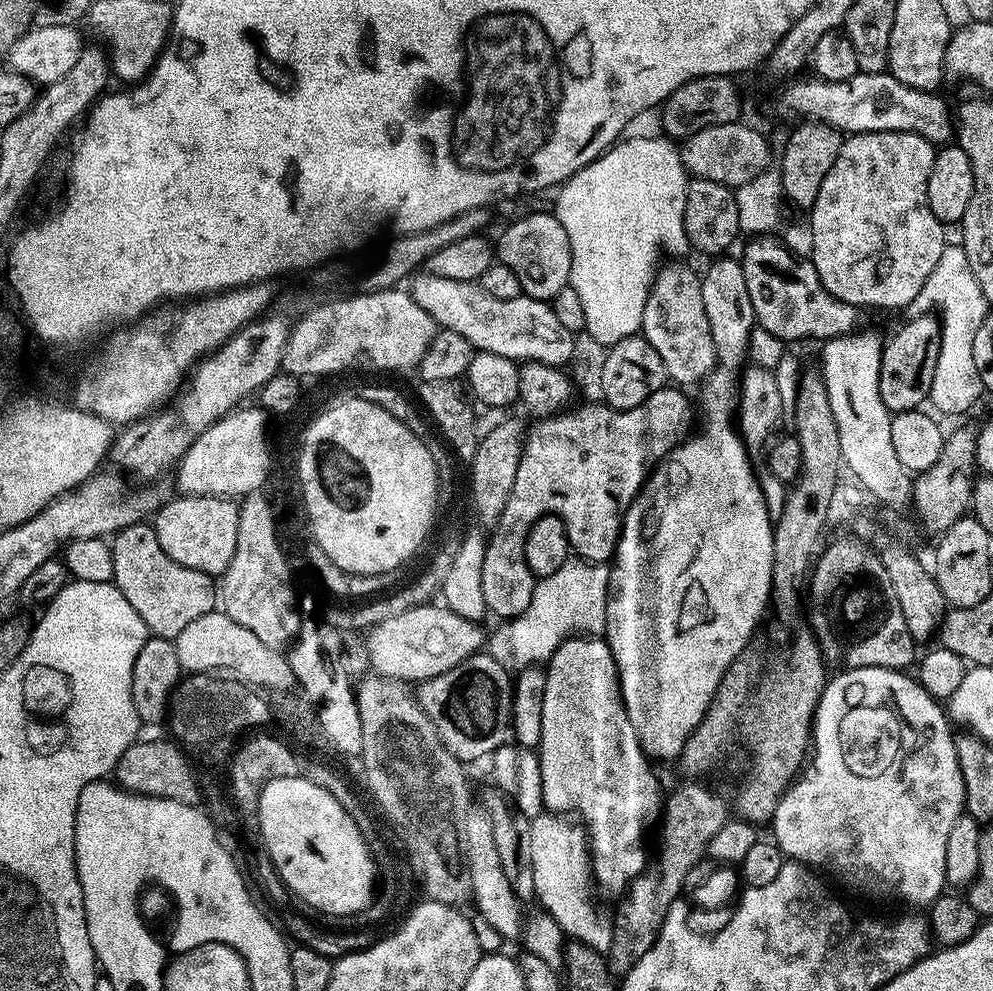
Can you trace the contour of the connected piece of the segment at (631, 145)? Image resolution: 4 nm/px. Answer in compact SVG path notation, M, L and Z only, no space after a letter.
M636 136L633 140L623 140L621 139L613 144L611 148L601 152L596 159L578 169L569 180L565 180L563 184L559 185L558 191L555 193L557 196L554 214L558 218L562 230L566 232L566 238L568 239L568 280L570 281L570 287L582 306L586 332L589 332L598 343L604 344L603 346L617 344L622 338L634 336L640 332L642 310L646 306L646 298L654 280L652 263L656 260L656 247L677 248L680 252L689 251L690 248L688 235L684 229L684 207L686 206L686 190L688 189L690 176L684 167L684 163L680 160L679 151L675 147L672 149L667 144L667 142L669 143L667 139L664 139L665 141L655 140L652 136Z

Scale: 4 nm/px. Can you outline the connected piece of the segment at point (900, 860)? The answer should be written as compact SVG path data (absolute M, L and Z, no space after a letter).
M843 671L833 680L831 677L820 693L810 737L808 773L806 768L778 802L770 821L776 835L774 843L789 861L807 864L821 873L833 872L848 888L893 892L906 903L923 909L945 891L946 842L954 822L965 811L953 725L936 697L921 686L919 679L911 680L907 671Z

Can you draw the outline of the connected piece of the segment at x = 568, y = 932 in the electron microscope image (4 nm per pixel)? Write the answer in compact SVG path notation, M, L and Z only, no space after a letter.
M541 814L531 817L529 824L532 825L529 826L528 832L526 828L526 863L534 874L535 899L540 900L541 906L544 907L541 909L554 918L554 922L560 927L565 937L571 938L573 941L580 941L596 952L604 954L607 953L608 947L612 945L614 924L611 919L608 921L596 909L596 904L592 901L594 884L590 879L590 860L586 855L585 829L580 826L575 828L568 820L571 819L560 814Z

